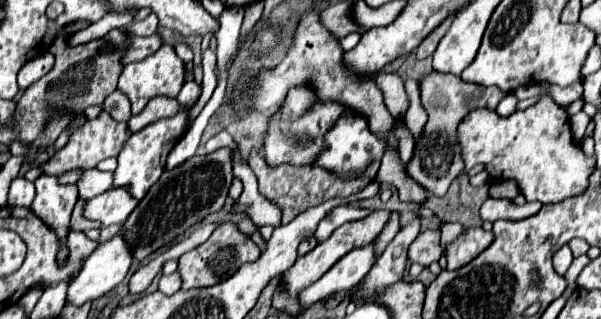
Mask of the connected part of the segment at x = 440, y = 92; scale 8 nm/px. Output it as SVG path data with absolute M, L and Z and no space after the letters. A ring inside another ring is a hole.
M433 71L421 81L421 101L425 111L429 113L429 121L425 125L425 131L421 139L415 143L415 155L407 167L407 173L427 191L431 191L437 197L443 197L449 189L451 181L463 171L463 161L459 153L459 145L455 145L455 133L459 121L471 111L479 107L495 109L497 103L507 93L499 87L483 87L475 83L467 83L457 75L451 73L437 73Z

